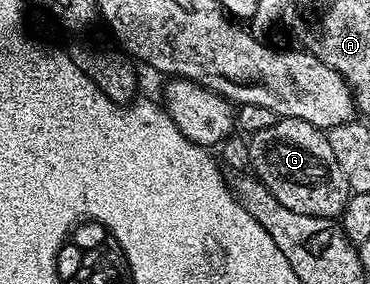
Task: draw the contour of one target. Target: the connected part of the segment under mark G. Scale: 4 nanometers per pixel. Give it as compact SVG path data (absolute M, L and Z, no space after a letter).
M278 118L271 129L259 129L248 140L251 171L280 204L295 213L336 220L350 197L347 177L331 153L329 136L307 121Z

